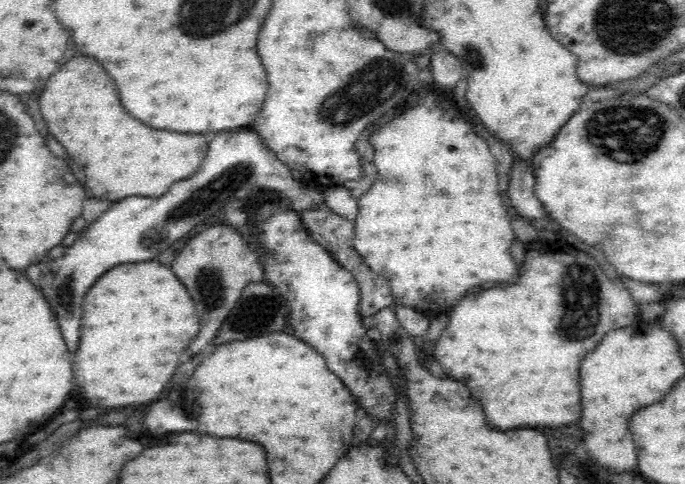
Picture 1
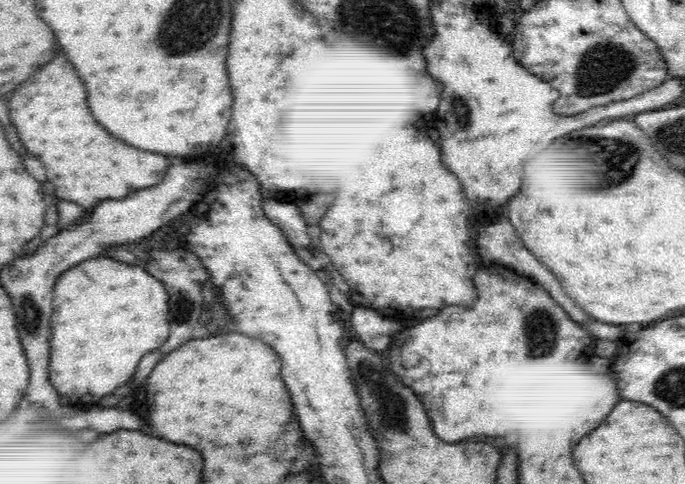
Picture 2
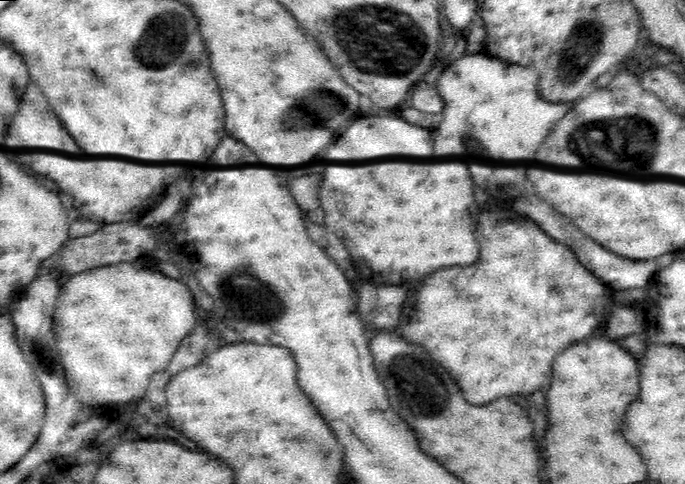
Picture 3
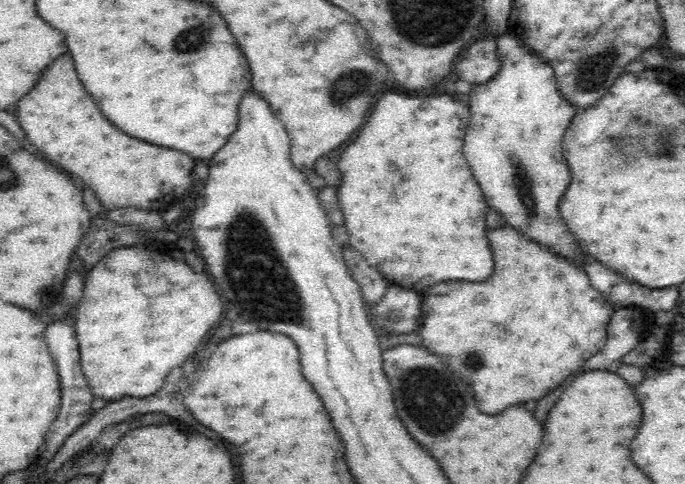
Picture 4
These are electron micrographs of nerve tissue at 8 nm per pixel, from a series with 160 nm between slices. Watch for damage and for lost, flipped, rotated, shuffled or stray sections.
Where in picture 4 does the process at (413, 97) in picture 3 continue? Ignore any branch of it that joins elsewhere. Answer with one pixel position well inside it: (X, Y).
(477, 65)

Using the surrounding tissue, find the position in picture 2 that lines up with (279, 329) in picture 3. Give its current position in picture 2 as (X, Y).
(260, 324)

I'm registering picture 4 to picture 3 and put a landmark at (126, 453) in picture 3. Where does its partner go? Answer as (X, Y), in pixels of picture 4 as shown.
(143, 442)

